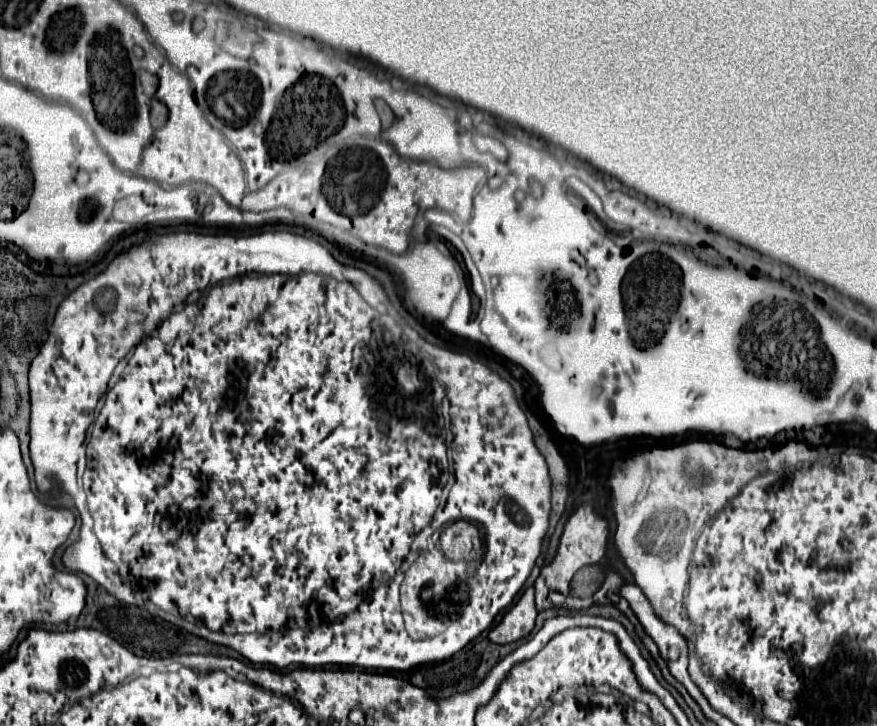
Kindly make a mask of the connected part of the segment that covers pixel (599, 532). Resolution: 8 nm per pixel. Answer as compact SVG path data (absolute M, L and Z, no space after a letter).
M579 504L577 510L571 514L571 518L567 520L561 540L559 540L559 548L557 554L553 558L551 564L547 564L539 578L535 580L535 604L537 610L543 608L551 608L553 604L549 602L549 592L557 590L561 594L567 596L569 592L569 582L575 576L575 572L587 564L597 564L605 558L607 552L607 540L609 540L609 522L605 518L601 518L589 504Z

